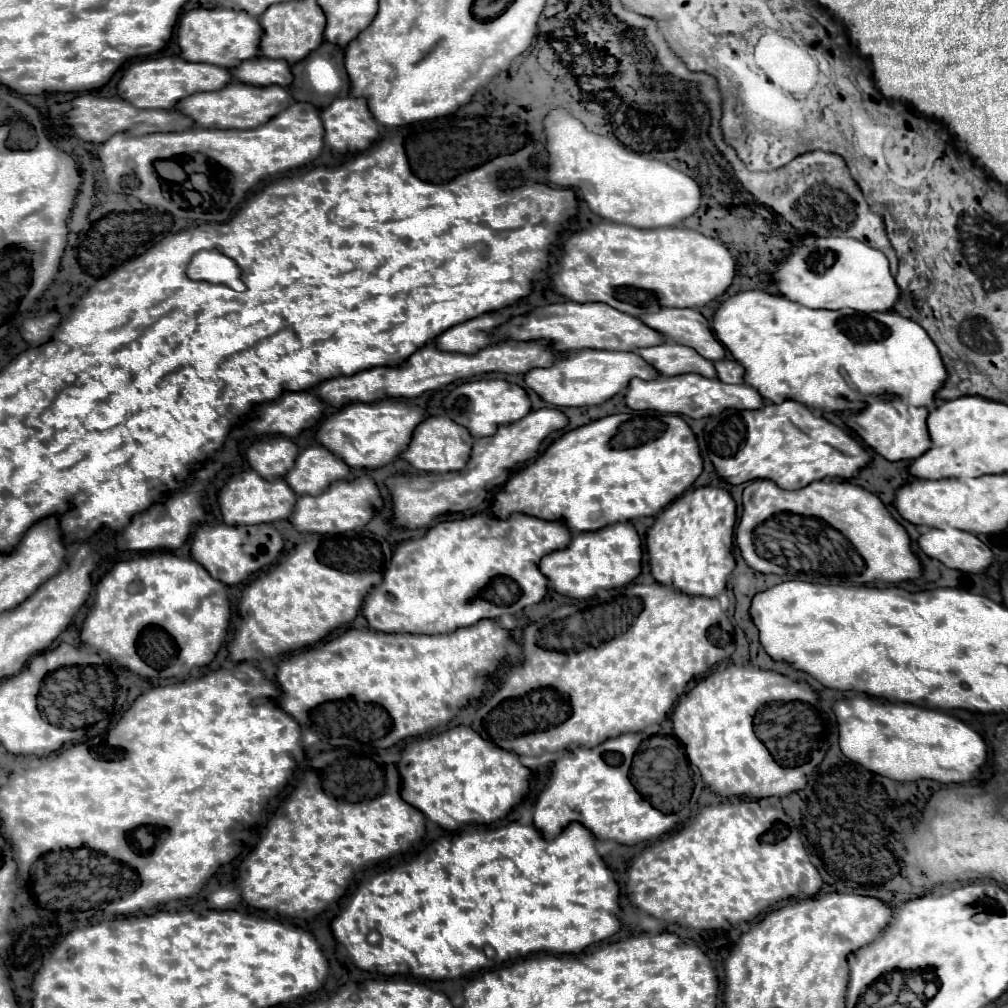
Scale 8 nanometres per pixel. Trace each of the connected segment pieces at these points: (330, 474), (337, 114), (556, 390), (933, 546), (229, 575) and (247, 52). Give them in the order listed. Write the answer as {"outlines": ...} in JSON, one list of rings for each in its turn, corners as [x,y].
{"outlines":[[[[311,446],[299,454],[295,466],[285,476],[285,482],[297,496],[321,494],[333,482],[345,480],[349,470],[351,468],[343,460],[333,456],[327,448]]],[[[337,98],[321,112],[321,120],[325,128],[323,142],[333,154],[363,152],[379,132],[365,98]]],[[[579,350],[557,356],[549,368],[533,368],[525,374],[525,384],[551,406],[593,406],[609,400],[623,390],[631,378],[651,380],[657,372],[633,352],[609,352],[609,350]]],[[[931,528],[919,536],[919,548],[929,558],[961,572],[983,572],[993,562],[989,546],[985,546],[977,536],[955,528]]],[[[205,524],[197,528],[191,544],[191,558],[205,566],[213,578],[223,584],[239,584],[249,574],[271,564],[283,550],[283,538],[271,524],[257,526],[227,526],[227,524]]],[[[195,8],[183,14],[177,28],[177,44],[181,48],[181,56],[187,62],[205,62],[221,68],[235,68],[243,60],[255,58],[259,54],[261,40],[259,20],[237,10],[229,8]]]]}

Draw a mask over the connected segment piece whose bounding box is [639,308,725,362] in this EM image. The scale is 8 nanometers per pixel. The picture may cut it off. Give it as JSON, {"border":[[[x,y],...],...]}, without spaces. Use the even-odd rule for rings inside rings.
{"border":[[[661,308],[657,312],[641,314],[639,320],[659,332],[667,342],[693,348],[703,358],[715,362],[725,356],[725,348],[713,336],[707,320],[691,308]]]}

